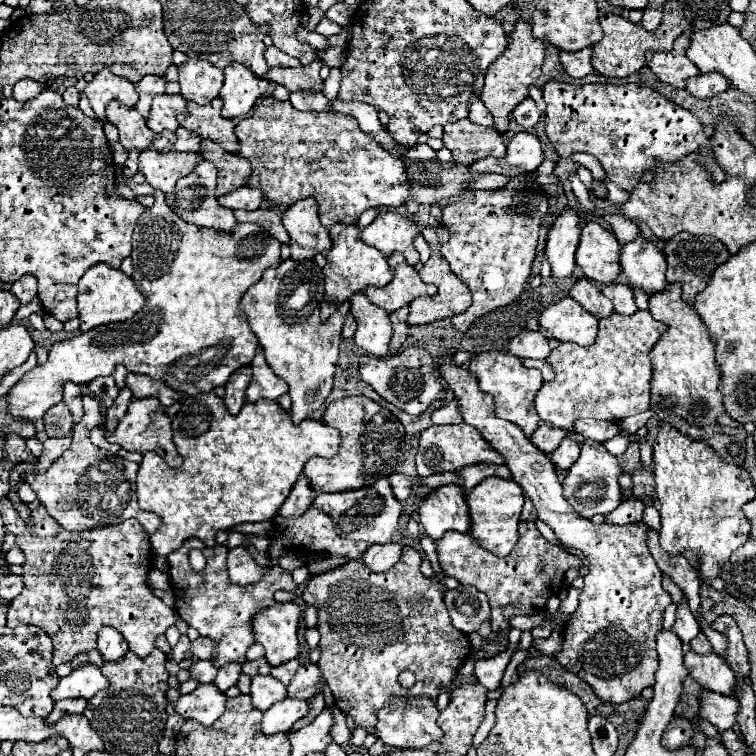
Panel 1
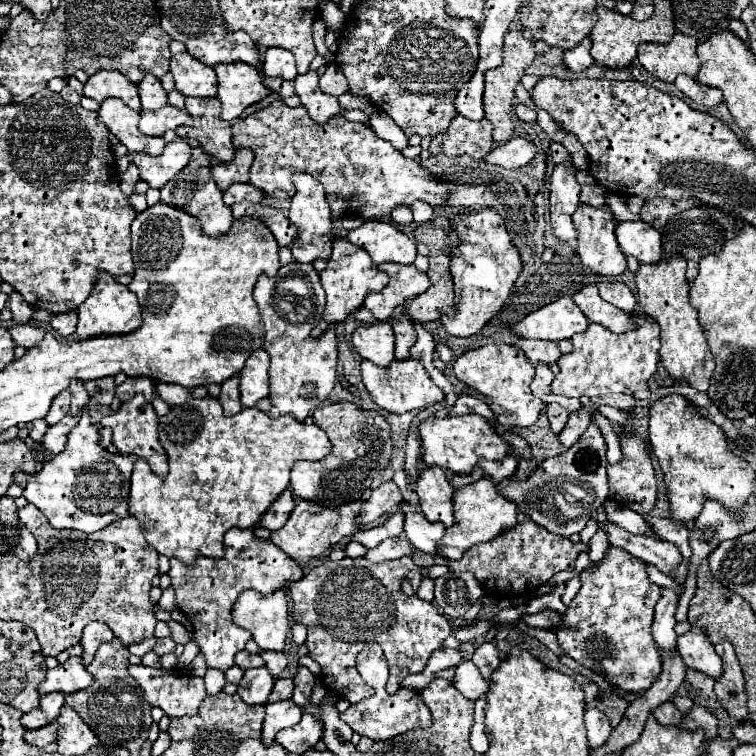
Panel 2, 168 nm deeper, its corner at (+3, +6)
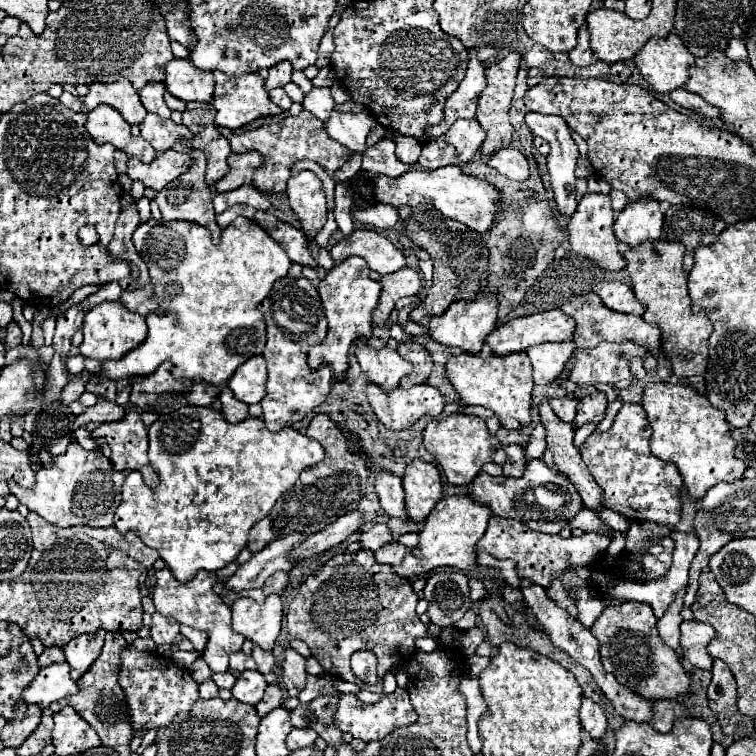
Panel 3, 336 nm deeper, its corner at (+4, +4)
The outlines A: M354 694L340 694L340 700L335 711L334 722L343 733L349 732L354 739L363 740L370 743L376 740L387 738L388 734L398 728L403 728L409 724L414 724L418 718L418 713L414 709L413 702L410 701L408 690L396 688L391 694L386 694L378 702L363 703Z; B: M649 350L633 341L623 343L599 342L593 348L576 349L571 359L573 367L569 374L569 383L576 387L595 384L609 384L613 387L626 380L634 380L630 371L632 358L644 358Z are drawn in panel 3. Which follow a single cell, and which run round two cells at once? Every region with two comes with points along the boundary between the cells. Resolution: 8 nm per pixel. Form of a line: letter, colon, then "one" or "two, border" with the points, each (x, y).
A: one
B: one

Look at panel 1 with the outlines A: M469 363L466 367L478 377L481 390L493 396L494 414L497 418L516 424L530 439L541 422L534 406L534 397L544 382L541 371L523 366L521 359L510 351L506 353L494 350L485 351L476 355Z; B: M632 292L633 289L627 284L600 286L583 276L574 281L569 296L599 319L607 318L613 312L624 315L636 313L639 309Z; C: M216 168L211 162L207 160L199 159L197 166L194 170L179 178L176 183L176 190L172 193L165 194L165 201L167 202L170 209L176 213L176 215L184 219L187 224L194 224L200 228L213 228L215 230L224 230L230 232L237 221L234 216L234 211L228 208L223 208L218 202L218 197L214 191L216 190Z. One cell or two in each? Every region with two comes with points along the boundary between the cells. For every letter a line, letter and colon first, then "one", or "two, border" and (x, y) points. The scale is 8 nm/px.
A: one
B: two, border (601, 286), (600, 290), (611, 301), (615, 311)
C: one

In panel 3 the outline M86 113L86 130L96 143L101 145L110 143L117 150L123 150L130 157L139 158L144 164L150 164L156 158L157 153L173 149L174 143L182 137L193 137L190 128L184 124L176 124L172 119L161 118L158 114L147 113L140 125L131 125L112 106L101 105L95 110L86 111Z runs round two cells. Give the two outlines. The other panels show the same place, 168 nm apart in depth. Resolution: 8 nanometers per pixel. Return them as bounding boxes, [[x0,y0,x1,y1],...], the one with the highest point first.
[[86,105,156,164],[131,113,193,153]]

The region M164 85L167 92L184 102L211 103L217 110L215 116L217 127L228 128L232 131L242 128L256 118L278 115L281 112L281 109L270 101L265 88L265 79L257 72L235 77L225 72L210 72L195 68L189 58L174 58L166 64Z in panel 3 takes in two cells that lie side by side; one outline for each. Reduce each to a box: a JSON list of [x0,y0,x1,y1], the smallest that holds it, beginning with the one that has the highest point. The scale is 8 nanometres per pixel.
[[164,58,213,103],[211,71,281,131]]

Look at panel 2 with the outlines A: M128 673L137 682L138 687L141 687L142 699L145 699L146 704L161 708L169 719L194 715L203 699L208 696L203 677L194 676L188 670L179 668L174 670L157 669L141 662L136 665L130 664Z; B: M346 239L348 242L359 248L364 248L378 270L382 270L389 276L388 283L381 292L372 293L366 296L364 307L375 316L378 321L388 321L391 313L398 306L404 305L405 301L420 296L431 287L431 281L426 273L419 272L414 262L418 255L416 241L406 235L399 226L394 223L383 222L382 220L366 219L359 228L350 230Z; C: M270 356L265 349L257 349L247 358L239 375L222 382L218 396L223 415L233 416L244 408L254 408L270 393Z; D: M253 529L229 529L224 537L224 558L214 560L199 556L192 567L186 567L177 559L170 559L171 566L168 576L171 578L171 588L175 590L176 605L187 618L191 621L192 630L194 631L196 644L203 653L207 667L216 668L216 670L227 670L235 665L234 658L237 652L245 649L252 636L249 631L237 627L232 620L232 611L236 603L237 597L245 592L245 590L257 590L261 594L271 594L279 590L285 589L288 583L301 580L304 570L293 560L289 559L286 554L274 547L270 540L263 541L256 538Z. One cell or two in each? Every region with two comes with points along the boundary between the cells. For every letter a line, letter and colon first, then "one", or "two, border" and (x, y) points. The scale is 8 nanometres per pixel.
A: one
B: two, border (377, 265), (387, 261), (412, 265)
C: two, border (239, 375), (239, 398), (240, 403), (244, 406)
D: one

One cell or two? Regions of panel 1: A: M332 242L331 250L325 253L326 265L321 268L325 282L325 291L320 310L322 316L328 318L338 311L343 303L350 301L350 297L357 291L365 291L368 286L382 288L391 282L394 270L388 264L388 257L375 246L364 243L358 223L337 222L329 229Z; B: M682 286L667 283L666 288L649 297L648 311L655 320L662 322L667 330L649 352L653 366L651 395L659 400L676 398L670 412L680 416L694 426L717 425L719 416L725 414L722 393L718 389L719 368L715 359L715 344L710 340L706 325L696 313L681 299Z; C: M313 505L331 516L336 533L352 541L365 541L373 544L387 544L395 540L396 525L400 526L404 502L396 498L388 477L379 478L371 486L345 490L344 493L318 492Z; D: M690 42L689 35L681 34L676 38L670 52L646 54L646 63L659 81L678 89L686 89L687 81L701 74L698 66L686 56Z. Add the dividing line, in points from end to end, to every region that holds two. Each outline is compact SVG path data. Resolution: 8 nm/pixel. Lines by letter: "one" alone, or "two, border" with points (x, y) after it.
A: one
B: one
C: one
D: one

